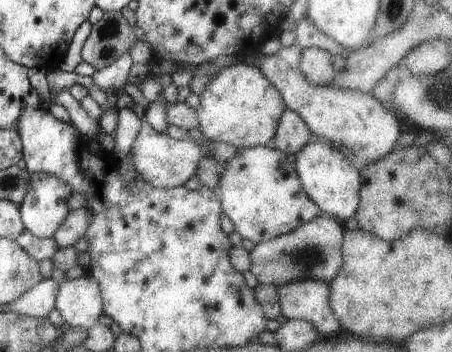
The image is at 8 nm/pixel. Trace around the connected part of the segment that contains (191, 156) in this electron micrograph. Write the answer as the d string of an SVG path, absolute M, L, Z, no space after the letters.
M146 121L141 131L137 133L133 147L129 150L133 166L137 171L139 182L149 183L157 189L167 189L183 186L193 175L197 176L199 163L210 159L207 149L193 139L176 140L164 133L157 133Z

